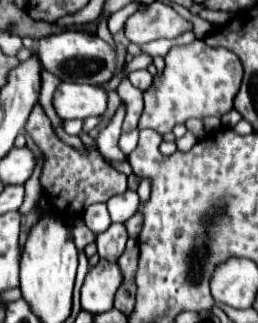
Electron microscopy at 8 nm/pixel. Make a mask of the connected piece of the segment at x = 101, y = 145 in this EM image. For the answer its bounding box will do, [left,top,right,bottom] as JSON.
[96,101,126,161]

